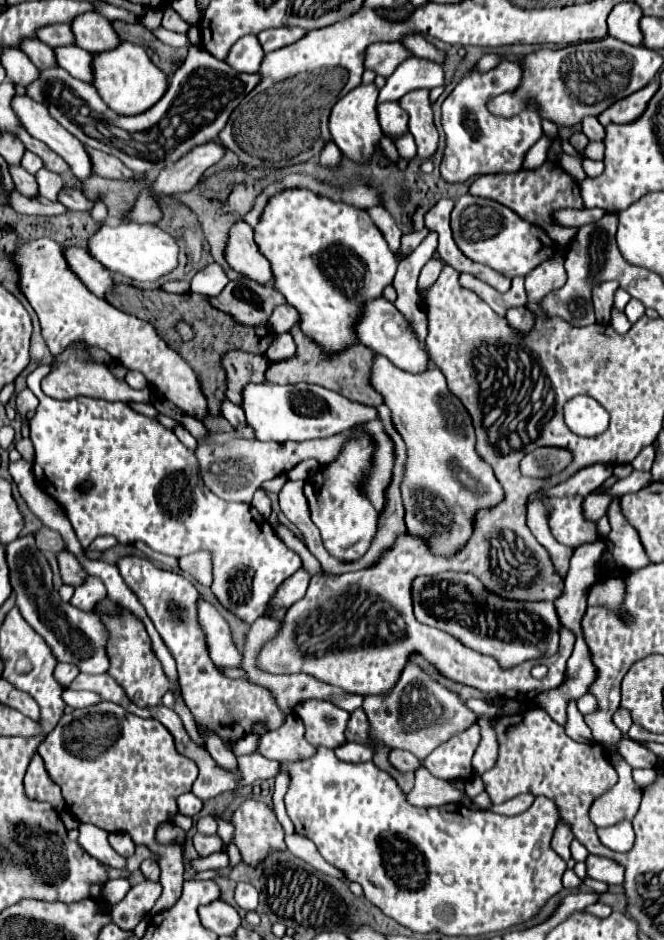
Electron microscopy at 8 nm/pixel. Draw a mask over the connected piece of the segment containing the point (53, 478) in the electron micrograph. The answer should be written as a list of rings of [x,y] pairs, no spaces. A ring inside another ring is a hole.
[[[39,365],[27,377],[27,387],[39,399],[37,413],[29,421],[31,441],[35,447],[33,475],[39,487],[55,499],[71,519],[83,547],[87,549],[99,535],[113,535],[121,545],[143,541],[153,551],[171,557],[211,551],[211,591],[217,601],[247,625],[251,625],[257,617],[267,615],[277,587],[302,566],[300,557],[275,537],[275,531],[267,519],[259,515],[253,505],[227,503],[213,495],[199,477],[195,453],[187,451],[171,429],[165,429],[159,421],[133,411],[123,401],[103,401],[83,395],[65,401],[51,399],[41,391],[41,381],[49,373],[51,365]],[[85,483],[89,483],[89,489],[83,489]]]

